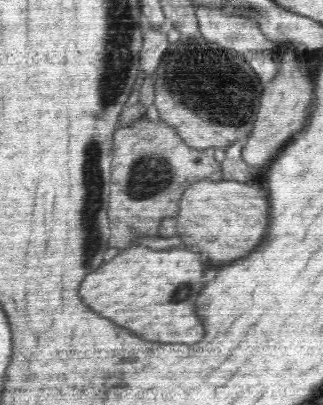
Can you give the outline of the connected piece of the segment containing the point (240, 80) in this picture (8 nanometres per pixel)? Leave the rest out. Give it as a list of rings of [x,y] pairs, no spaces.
[[[197,31],[188,37],[181,34],[180,39],[172,42],[156,68],[154,104],[159,111],[160,120],[178,131],[181,139],[190,148],[206,150],[225,149],[237,140],[246,139],[253,130],[252,123],[260,108],[261,92],[264,91],[260,78],[251,70],[249,62],[243,60],[238,52],[229,50],[217,43],[207,42]]]

